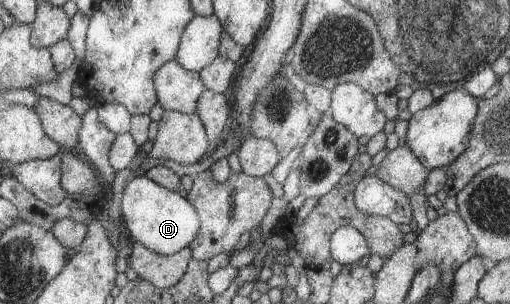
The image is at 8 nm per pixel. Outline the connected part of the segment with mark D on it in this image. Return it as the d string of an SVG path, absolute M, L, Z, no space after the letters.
M145 175L131 179L124 188L121 216L127 240L144 244L162 255L172 255L189 246L202 226L201 215L192 202L187 202L180 193L157 184Z

